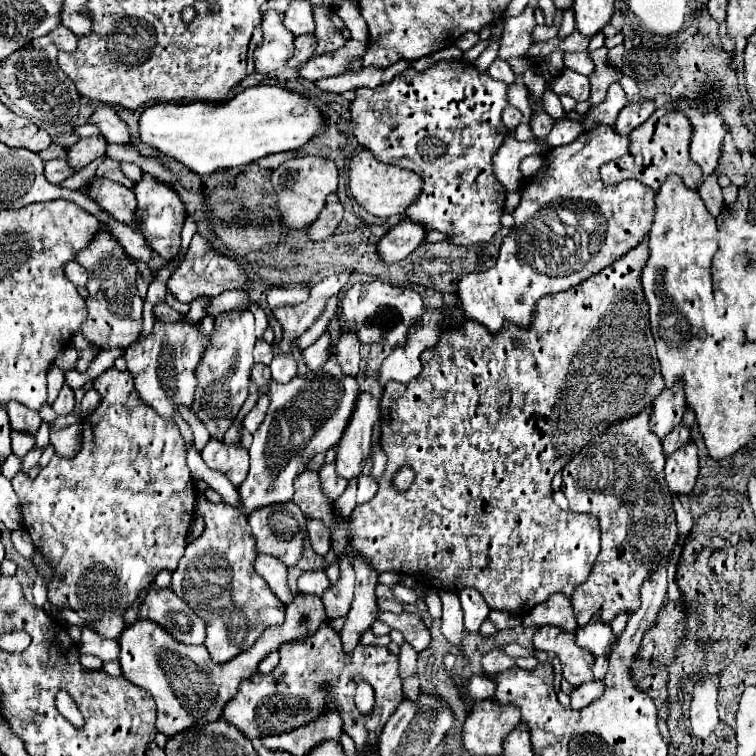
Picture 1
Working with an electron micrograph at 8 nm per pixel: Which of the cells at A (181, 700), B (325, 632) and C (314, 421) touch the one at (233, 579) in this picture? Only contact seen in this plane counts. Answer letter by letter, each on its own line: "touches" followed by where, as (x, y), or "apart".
A: touches (249, 647)
B: apart
C: touches (240, 512)

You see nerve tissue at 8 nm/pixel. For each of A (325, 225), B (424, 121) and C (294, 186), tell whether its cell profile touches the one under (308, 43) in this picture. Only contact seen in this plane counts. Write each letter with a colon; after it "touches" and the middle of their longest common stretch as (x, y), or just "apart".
A: apart
B: apart
C: apart

